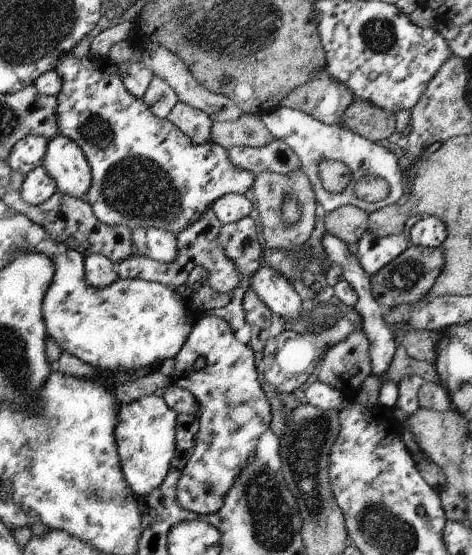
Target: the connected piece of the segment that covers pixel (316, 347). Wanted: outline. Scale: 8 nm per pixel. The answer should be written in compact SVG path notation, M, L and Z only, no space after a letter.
M349 308L331 327L318 332L298 333L284 329L277 337L270 337L266 341L262 361L259 364L262 367L262 377L274 385L278 393L291 393L311 377L325 351L329 351L334 345L340 344L359 330L362 331L362 317L355 308Z

